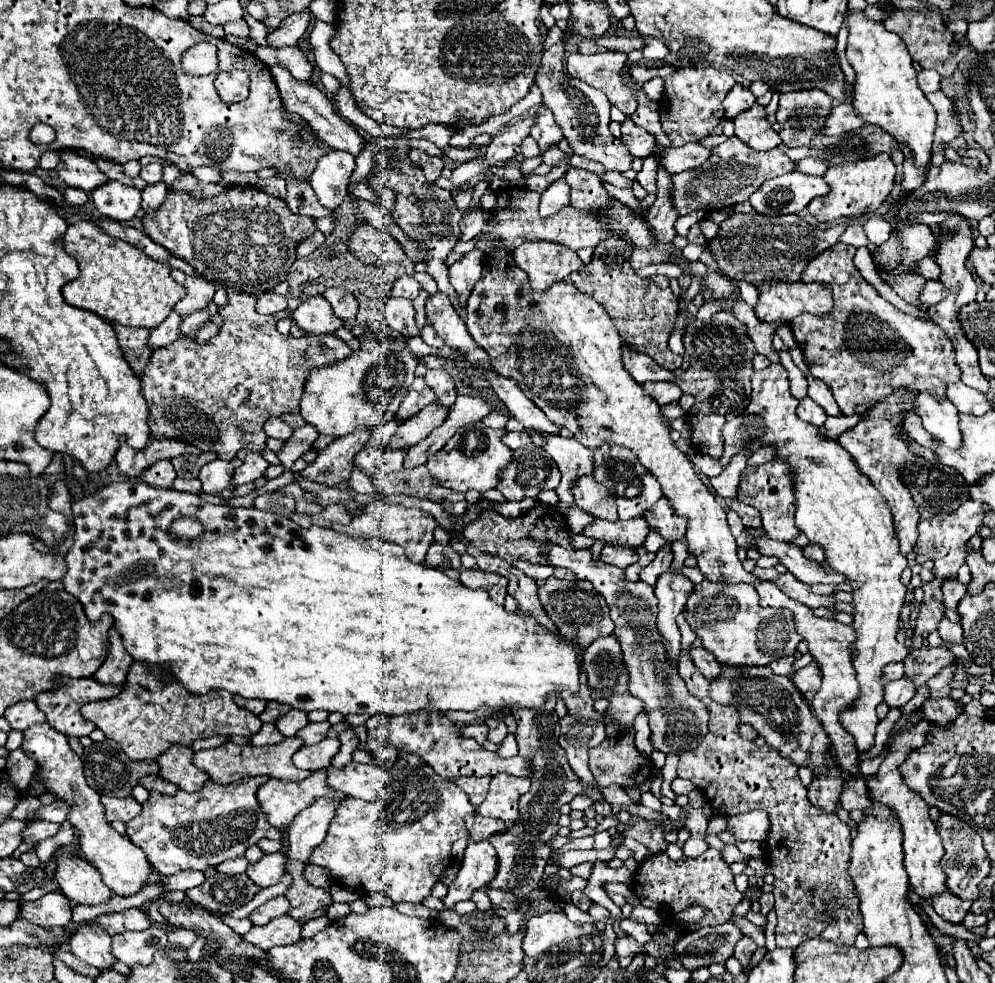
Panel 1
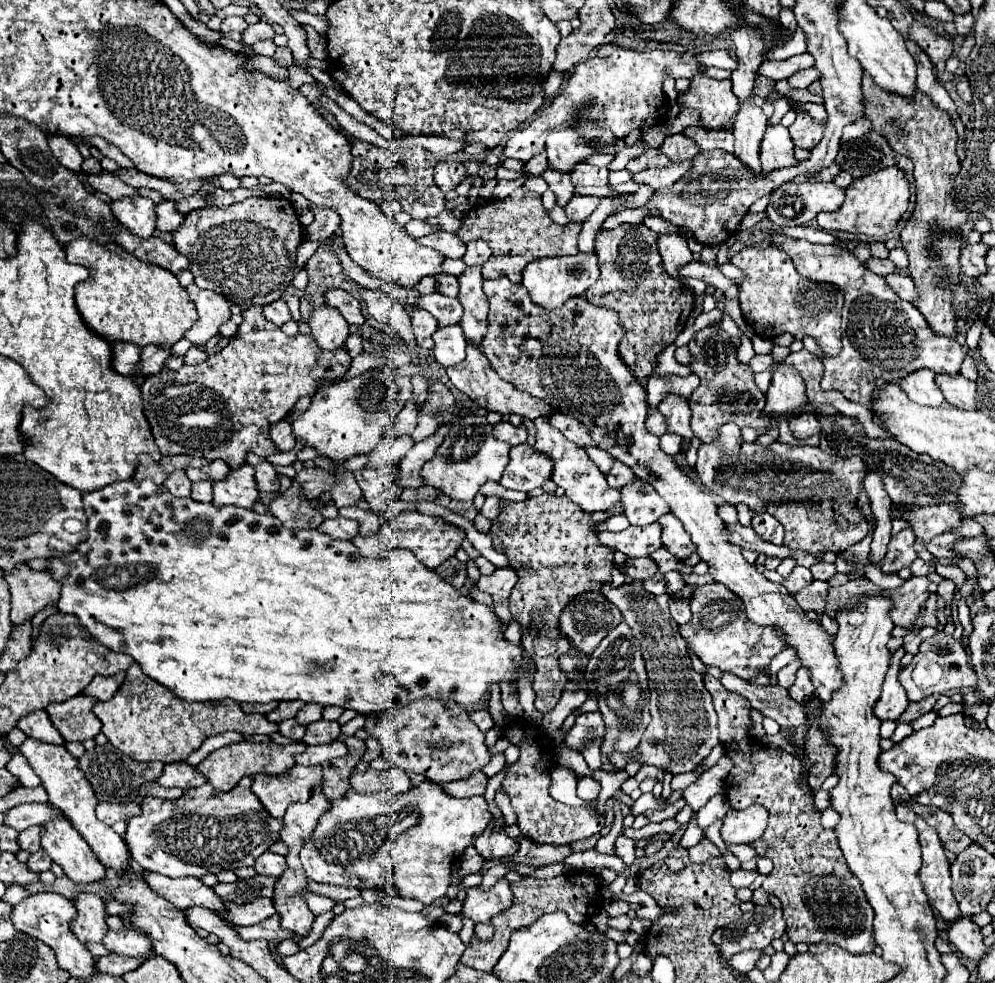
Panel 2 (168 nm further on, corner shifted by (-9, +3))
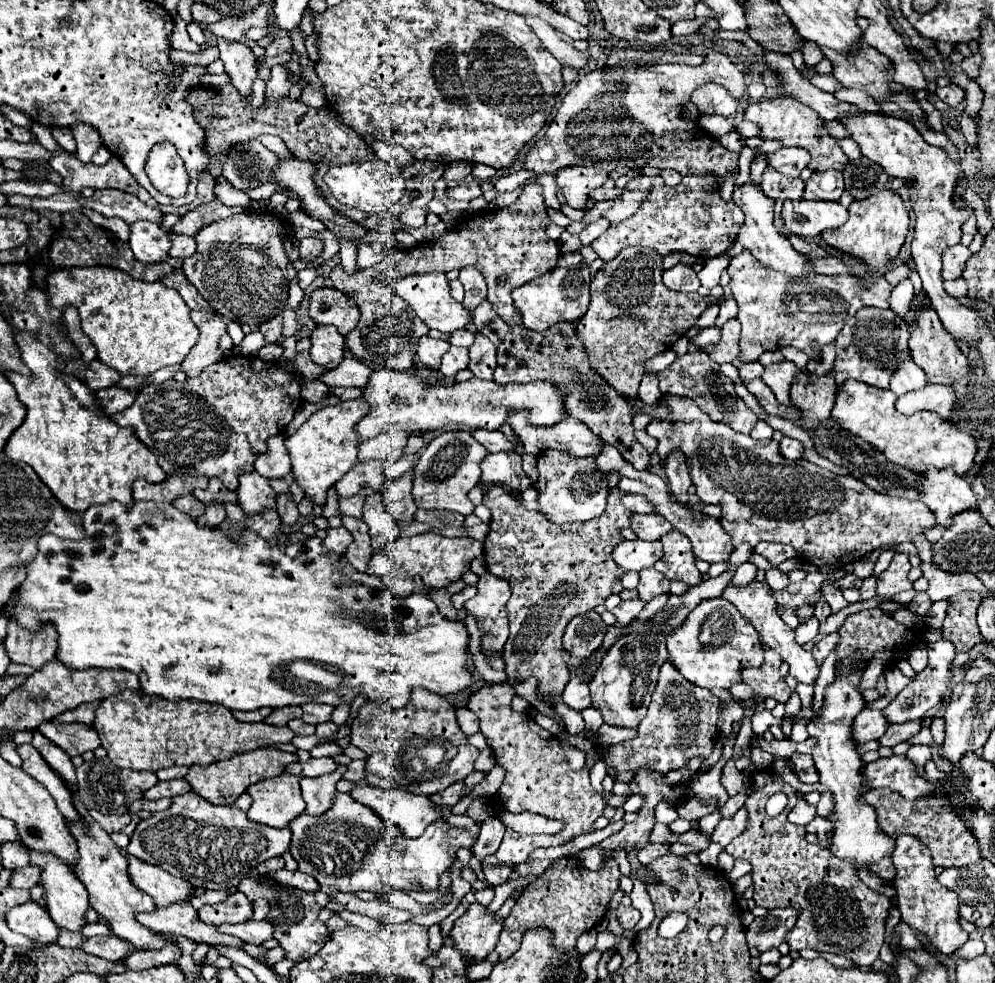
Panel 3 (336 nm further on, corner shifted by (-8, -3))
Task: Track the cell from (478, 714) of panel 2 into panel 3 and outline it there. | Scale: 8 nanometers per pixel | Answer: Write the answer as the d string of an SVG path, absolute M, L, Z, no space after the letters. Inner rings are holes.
M459 708L459 710L457 710L457 722L459 722L461 730L463 730L467 736L479 732L479 720L477 720L477 716L475 716L469 708Z

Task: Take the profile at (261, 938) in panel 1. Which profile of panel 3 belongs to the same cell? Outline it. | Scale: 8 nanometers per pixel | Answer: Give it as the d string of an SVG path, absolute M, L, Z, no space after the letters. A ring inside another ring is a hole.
M247 920L241 924L233 924L233 926L219 926L217 930L223 934L237 936L239 940L247 944L263 944L265 940L273 938L273 924L269 924L267 920L261 920L261 922Z

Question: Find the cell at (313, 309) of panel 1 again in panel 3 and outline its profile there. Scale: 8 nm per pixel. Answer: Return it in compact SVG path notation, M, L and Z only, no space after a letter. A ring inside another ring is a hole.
M317 326L311 334L311 358L315 364L333 370L345 354L345 338L333 326Z

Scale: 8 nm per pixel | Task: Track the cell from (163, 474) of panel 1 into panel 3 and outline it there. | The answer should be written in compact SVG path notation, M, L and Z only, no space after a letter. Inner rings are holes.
M187 494L187 496L183 496L181 500L177 500L175 506L177 506L181 512L189 514L193 520L197 520L199 516L203 516L203 504L201 504L193 494Z

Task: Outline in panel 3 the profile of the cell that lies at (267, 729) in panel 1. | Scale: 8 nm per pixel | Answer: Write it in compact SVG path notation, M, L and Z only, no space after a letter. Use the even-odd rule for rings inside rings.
M291 720L289 728L297 734L297 736L307 736L307 734L315 734L315 726L305 724L303 720Z

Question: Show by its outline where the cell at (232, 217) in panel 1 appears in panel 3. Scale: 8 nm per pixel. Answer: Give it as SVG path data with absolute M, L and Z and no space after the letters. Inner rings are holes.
M243 210L199 230L195 236L197 254L183 262L183 274L217 314L239 324L259 326L287 308L289 258L283 248L285 238L285 220Z

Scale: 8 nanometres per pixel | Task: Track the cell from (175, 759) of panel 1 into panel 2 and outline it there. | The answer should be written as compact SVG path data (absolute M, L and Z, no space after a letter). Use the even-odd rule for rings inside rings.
M174 762L174 764L164 766L164 772L158 778L158 784L166 786L166 788L178 786L182 790L188 790L188 788L206 784L206 776L198 774L196 766L190 766L188 762Z

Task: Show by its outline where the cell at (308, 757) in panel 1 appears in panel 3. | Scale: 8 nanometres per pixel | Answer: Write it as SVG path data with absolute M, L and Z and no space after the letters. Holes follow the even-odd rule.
M309 758L305 764L291 764L287 770L289 772L297 772L299 776L321 776L321 774L329 774L337 768L333 758Z

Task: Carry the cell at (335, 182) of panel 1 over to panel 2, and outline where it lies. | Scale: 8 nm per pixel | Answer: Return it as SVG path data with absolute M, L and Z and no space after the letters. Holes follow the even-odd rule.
M316 210L314 222L306 226L306 238L322 242L324 238L336 234L338 228L340 228L340 218L338 214L334 214L334 210Z

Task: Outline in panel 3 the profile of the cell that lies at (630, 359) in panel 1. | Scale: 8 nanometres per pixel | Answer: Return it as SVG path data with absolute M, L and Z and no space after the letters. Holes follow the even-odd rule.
M665 396L665 404L671 408L671 414L663 422L651 422L647 432L657 438L657 454L661 458L661 466L665 468L665 460L671 452L681 452L687 458L689 474L693 484L697 486L697 496L703 504L715 504L721 508L719 522L729 532L733 540L733 548L747 542L755 548L761 540L781 542L793 546L799 556L815 566L829 566L837 570L837 566L853 564L877 548L885 548L895 542L911 540L917 534L923 534L925 528L935 526L935 516L923 502L911 502L905 498L893 498L871 490L867 484L853 476L837 476L829 470L819 468L817 464L799 460L785 460L779 454L777 440L753 440L751 436L735 432L727 424L713 422L693 400L679 396Z

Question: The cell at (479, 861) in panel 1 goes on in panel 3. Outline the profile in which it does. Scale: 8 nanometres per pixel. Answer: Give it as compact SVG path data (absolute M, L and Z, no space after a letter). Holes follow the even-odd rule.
M471 904L469 910L455 922L449 938L453 940L453 948L461 952L463 962L469 966L471 962L485 960L495 950L501 928L503 920L495 920L485 906Z

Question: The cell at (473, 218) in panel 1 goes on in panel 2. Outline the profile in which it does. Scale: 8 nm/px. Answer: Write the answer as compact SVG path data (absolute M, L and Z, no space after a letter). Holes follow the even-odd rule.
M470 240L470 242L466 244L464 262L466 262L468 266L476 266L476 264L482 266L482 264L488 260L490 254L492 254L492 252L490 252L490 248L488 248L488 244L486 244L484 240Z

